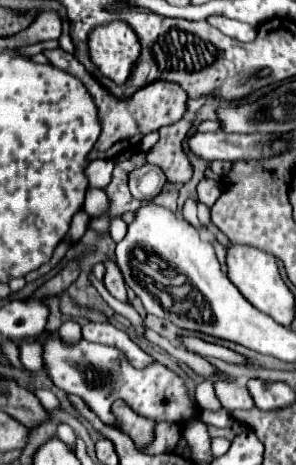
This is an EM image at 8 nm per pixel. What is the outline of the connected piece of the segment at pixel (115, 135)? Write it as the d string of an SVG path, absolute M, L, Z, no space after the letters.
M56 49L56 65L54 67L60 67L62 71L68 71L70 75L80 77L80 81L86 85L86 89L94 97L94 103L98 105L102 135L100 135L98 143L94 145L94 149L90 153L90 161L94 161L94 159L112 159L112 157L124 153L126 149L136 149L144 135L148 135L150 131L158 131L160 127L166 127L166 125L172 125L172 123L180 121L186 113L188 93L182 91L178 83L158 79L150 85L144 85L142 89L138 89L128 99L116 99L116 97L110 97L110 93L106 93L106 89L102 89L102 85L86 71L86 67L74 55L66 53L64 49Z

